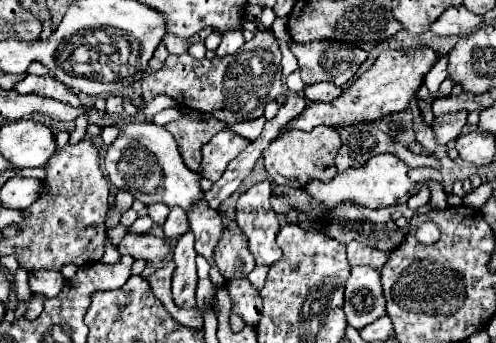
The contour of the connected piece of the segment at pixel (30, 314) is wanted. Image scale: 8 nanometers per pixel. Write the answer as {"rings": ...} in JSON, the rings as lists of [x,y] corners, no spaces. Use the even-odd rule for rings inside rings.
{"rings":[[[34,294],[28,302],[28,310],[26,310],[26,318],[36,318],[42,308],[44,308],[44,302],[46,302],[46,296],[44,294]]]}

